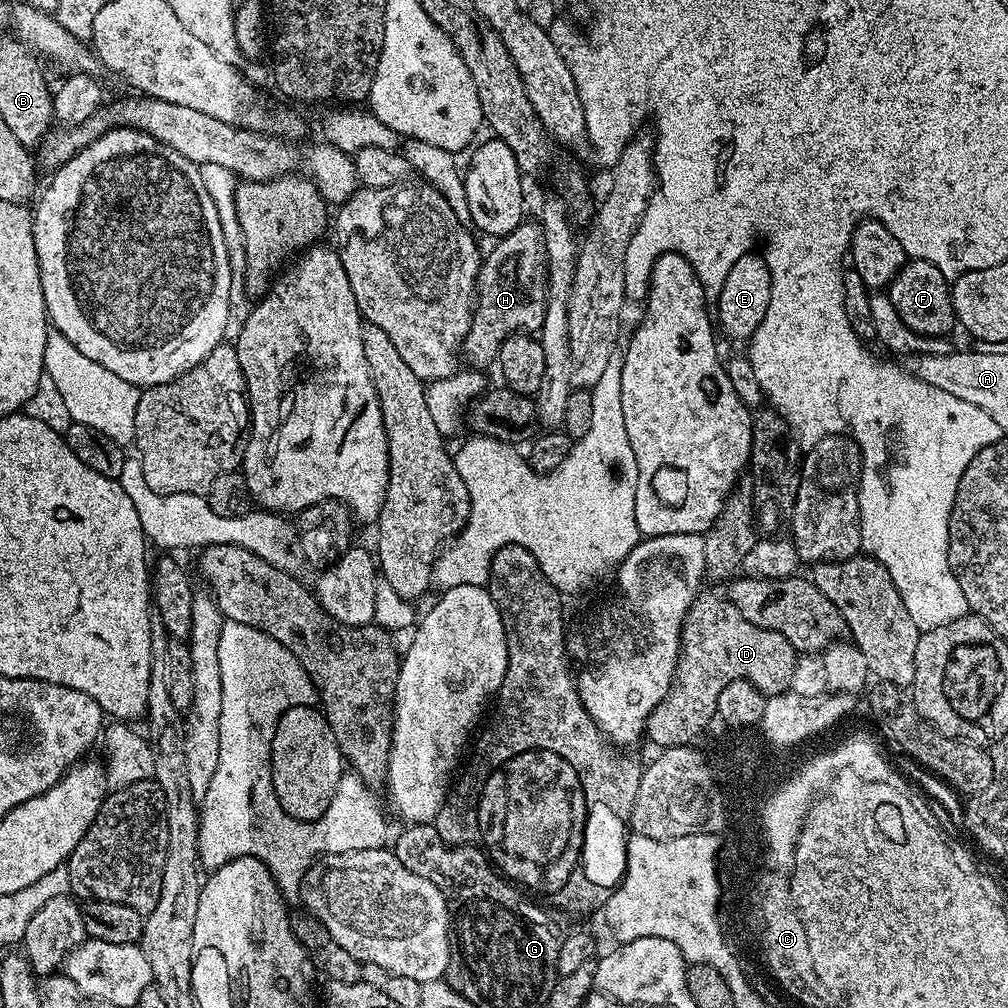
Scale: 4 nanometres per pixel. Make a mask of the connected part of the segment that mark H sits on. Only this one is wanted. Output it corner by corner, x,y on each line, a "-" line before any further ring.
522,222
508,236
495,241
496,249
483,257
480,276
476,280
476,303
472,313
472,329
466,334
462,349
463,359
468,359
473,369
487,369
487,364
497,363
502,342
520,333
539,333
544,320
545,301
548,299
548,274
545,268
544,234
539,223

